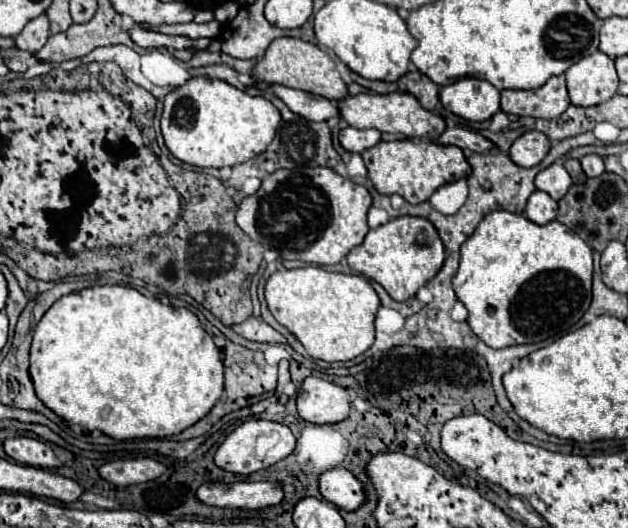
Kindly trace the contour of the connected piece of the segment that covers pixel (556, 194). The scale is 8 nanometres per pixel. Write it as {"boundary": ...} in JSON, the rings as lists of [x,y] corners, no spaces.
{"boundary":[[[552,163],[550,167],[542,169],[536,175],[534,183],[536,183],[536,189],[548,193],[552,199],[558,201],[568,193],[568,189],[572,185],[572,179],[570,179],[568,171],[560,163]]]}

